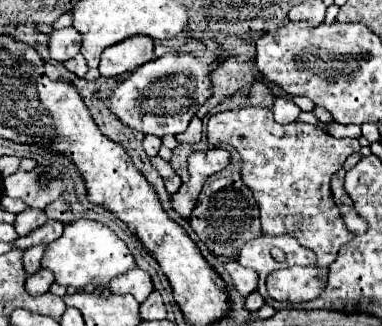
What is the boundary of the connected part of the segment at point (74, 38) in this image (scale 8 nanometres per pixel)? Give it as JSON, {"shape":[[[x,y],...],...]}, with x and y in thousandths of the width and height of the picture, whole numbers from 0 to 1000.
{"shape":[[[191,83],[175,89],[154,89],[154,95],[134,95],[128,107],[128,169],[144,187],[175,187],[186,175],[196,175],[212,150],[212,113],[207,95],[196,95]]]}

